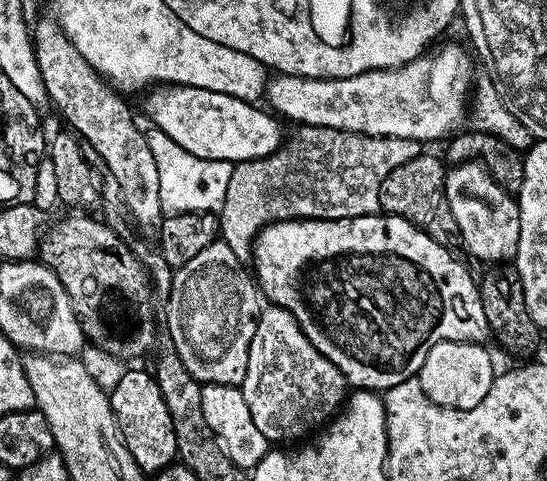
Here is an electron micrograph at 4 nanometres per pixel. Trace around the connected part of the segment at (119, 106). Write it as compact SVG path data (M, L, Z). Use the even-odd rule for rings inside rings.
M46 18L36 27L34 24L33 42L37 69L41 69L48 100L68 121L69 127L101 157L106 172L116 178L139 233L154 238L165 214L159 199L159 173L147 136L137 127L130 107L119 97L120 92L81 57L77 45L73 45L54 18Z

